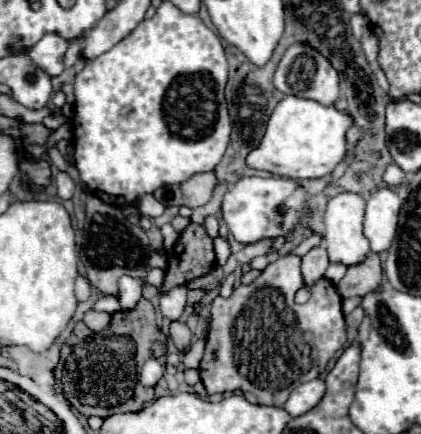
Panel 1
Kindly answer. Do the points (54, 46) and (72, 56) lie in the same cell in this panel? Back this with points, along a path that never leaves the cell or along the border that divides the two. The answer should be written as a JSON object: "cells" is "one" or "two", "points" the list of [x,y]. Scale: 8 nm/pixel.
{"cells":"two","points":[[65,69],[65,54],[71,44],[71,41]]}

